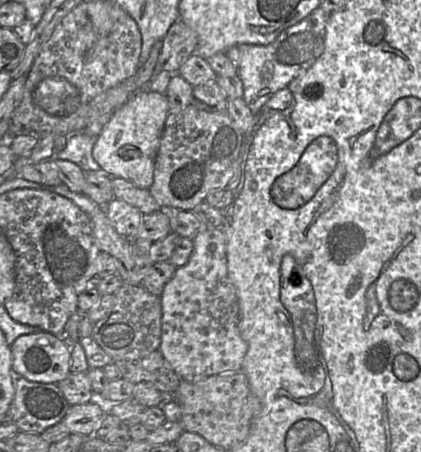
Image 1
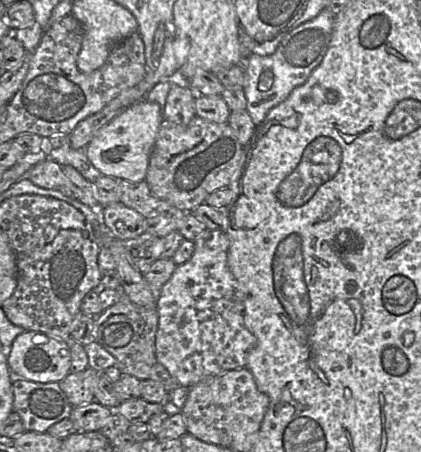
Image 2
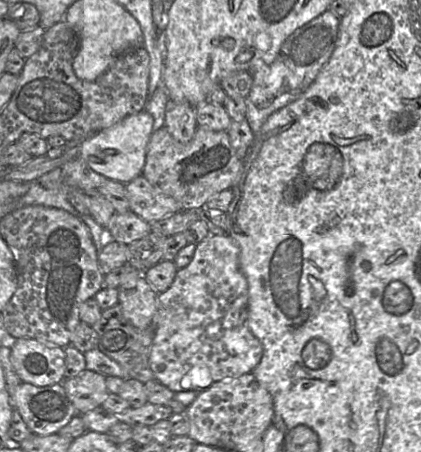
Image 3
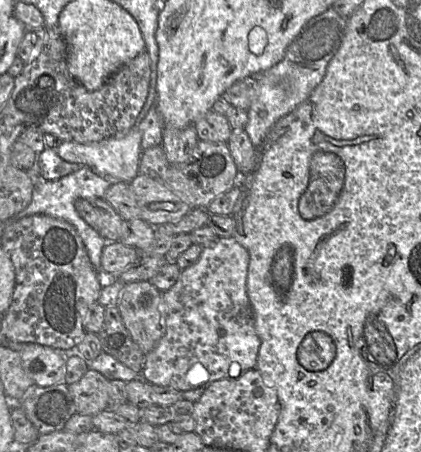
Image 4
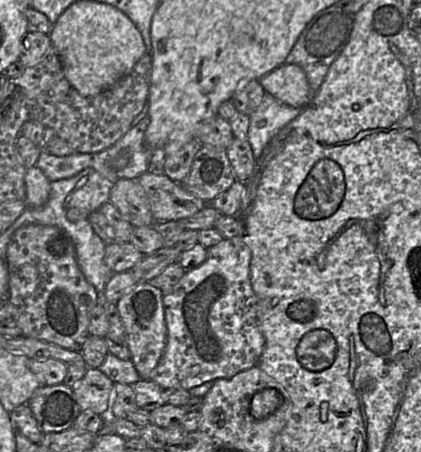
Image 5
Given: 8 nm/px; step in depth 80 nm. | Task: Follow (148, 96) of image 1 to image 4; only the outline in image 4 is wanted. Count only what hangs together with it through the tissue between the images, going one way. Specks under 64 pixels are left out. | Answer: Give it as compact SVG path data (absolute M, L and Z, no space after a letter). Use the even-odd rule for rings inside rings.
M134 126L121 137L100 142L81 144L62 141L57 146L57 153L65 161L85 165L99 176L111 176L117 181L131 183L139 174L140 159L143 153L141 141L142 132L137 126Z

